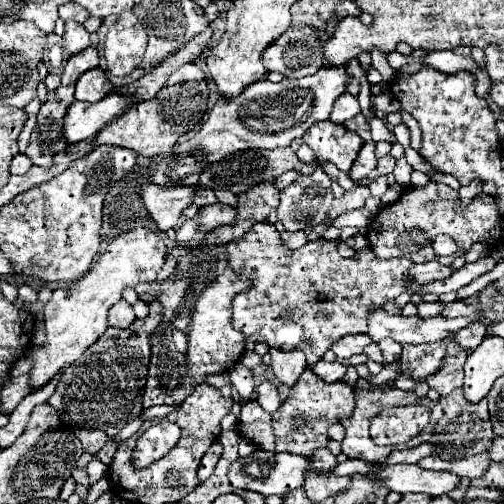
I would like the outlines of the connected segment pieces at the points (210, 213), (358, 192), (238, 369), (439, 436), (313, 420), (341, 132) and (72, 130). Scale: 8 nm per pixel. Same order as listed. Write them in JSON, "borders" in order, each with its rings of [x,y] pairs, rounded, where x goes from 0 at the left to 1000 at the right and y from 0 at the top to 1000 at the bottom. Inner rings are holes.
{"borders":[[[[438,403],[407,407],[407,411],[395,411],[391,431],[395,431],[395,450],[391,450],[391,458],[415,462],[415,458],[423,458],[423,454],[435,450],[435,446],[458,442],[458,438],[466,435],[466,411],[438,407]]],[[[704,367],[700,375],[685,379],[685,387],[677,395],[661,395],[661,407],[653,411],[653,438],[665,435],[665,431],[673,431],[673,427],[681,427],[685,419],[720,411],[728,391],[732,391],[732,375],[716,371],[716,367]]],[[[482,720],[462,724],[462,732],[454,732],[458,744],[458,764],[470,772],[474,788],[482,796],[502,796],[506,792],[506,752],[498,732],[490,732]]],[[[903,772],[899,780],[875,788],[871,800],[879,804],[879,827],[867,835],[859,859],[851,863],[851,879],[867,891],[867,899],[859,899],[859,907],[875,907],[883,915],[903,915],[903,911],[938,907],[938,903],[950,903],[950,899],[974,891],[982,859],[974,851],[974,831],[970,831],[962,792],[950,800],[931,800],[919,788],[919,776]]],[[[605,732],[589,764],[573,772],[573,784],[562,796],[562,804],[542,819],[542,859],[550,867],[546,895],[613,907],[629,887],[649,883],[653,871],[649,851],[673,831],[692,827],[700,808],[704,808],[700,768],[685,764],[681,756],[653,764],[637,748],[629,748],[617,732]]],[[[633,240],[601,268],[601,284],[609,284],[633,315],[657,319],[677,339],[692,339],[720,288],[720,276],[681,248]]],[[[224,181],[192,204],[145,200],[137,224],[129,228],[129,248],[125,248],[125,272],[133,280],[133,292],[177,276],[212,240],[240,228],[256,204],[260,204],[256,192],[244,192]]]]}

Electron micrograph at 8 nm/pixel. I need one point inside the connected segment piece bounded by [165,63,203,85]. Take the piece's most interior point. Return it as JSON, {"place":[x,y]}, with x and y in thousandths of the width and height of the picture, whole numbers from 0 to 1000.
{"place":[377,141]}

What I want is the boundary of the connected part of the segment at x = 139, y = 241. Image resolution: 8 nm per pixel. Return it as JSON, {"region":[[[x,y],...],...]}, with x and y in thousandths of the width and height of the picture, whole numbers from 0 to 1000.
{"region":[[[288,450],[248,454],[228,470],[200,462],[200,494],[192,514],[185,514],[185,530],[177,530],[161,558],[113,569],[89,605],[93,681],[58,700],[58,712],[65,716],[58,736],[62,776],[93,764],[121,732],[149,720],[165,696],[192,677],[216,649],[212,617],[228,597],[240,593],[240,577],[248,569],[268,569],[280,558],[308,558],[327,526],[327,510],[331,494],[323,494],[323,474],[315,462],[304,462]]]}

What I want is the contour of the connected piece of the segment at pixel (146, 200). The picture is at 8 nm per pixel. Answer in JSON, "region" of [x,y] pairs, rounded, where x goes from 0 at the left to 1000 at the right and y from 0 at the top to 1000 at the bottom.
{"region":[[[288,363],[276,371],[272,383],[296,431],[312,442],[315,458],[335,458],[351,446],[359,419],[379,407],[387,371],[312,371]]]}

